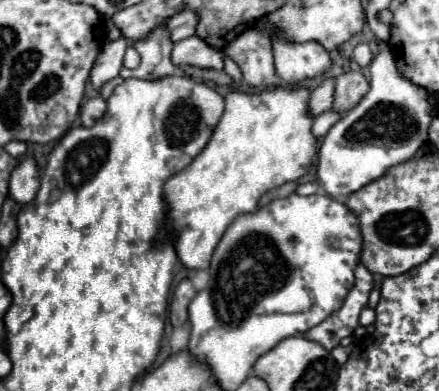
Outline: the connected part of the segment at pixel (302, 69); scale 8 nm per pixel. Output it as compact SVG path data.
M274 38L274 64L276 74L284 84L312 80L332 68L330 54L320 48L318 42L306 44L288 44Z

